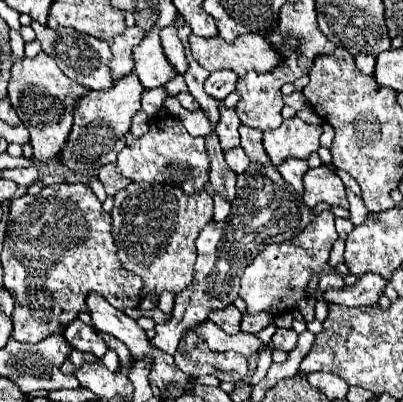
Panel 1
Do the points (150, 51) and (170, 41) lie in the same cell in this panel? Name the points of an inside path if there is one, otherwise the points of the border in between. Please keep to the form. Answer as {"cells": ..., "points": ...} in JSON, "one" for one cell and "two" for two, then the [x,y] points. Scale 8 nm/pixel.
{"cells":"two","points":[[161,31],[160,42],[162,50],[164,51],[164,54],[167,56],[168,62],[172,65],[172,68],[176,71],[177,75]]}

